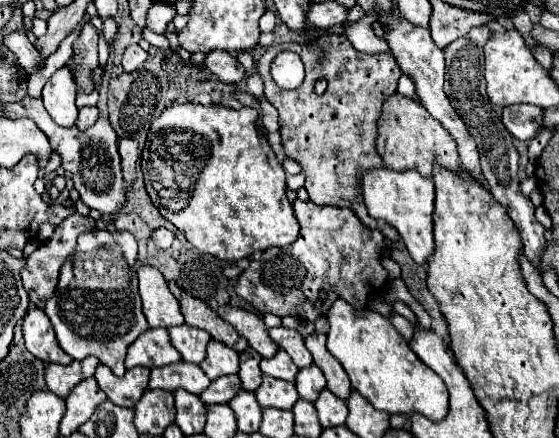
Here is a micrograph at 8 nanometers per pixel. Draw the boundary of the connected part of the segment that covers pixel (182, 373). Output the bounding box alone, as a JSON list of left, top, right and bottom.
[149,360,211,394]

